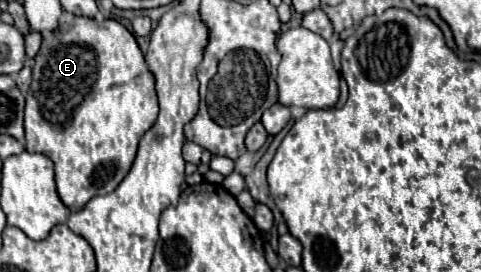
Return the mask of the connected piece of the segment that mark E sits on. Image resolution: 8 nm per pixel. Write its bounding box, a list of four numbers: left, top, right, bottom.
[25,17,159,211]

